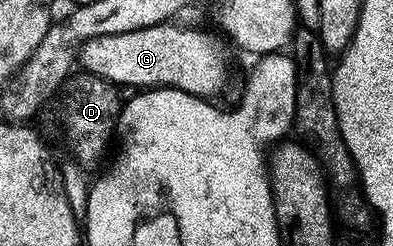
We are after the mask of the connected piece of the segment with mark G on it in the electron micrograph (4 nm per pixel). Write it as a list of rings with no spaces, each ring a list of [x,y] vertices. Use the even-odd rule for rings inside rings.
[[[178,22],[148,26],[144,30],[132,30],[128,34],[97,36],[79,47],[76,60],[79,65],[83,64],[86,67],[83,69],[89,75],[99,76],[100,79],[119,85],[123,89],[175,88],[193,96],[214,98],[217,92],[226,88],[226,52],[222,49],[221,42],[198,28],[181,28]]]

